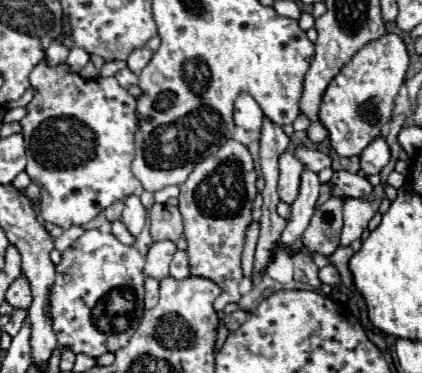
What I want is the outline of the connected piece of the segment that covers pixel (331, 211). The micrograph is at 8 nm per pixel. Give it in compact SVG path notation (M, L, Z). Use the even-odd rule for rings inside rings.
M334 194L322 206L316 208L308 228L304 230L304 244L322 256L330 256L340 244L342 232L342 200Z

